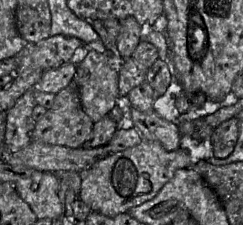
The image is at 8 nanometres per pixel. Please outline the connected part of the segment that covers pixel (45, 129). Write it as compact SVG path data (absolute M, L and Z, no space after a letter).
M71 82L55 95L51 108L31 132L31 140L79 148L90 138L93 125L82 108L77 86Z

